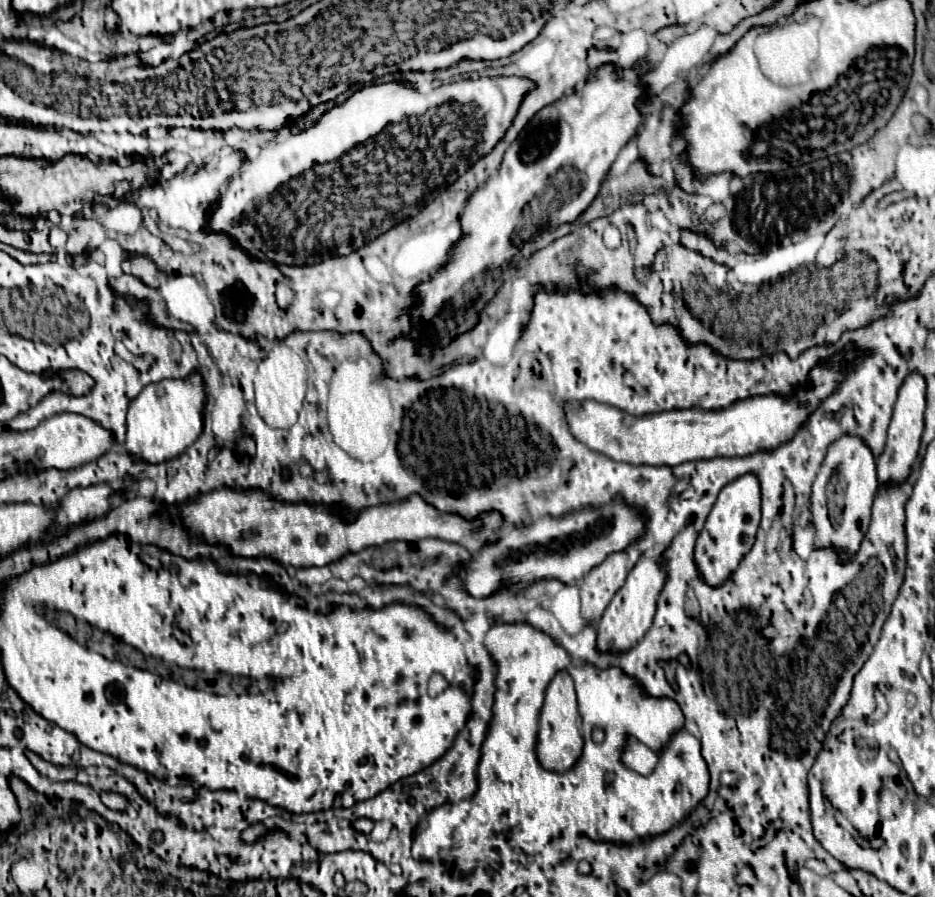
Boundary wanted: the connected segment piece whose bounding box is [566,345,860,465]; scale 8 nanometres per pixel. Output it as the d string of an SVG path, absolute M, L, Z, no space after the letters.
M848 345L844 351L834 355L830 363L812 369L810 391L798 387L788 399L782 399L778 395L762 395L736 401L734 405L720 411L704 411L694 407L682 411L650 413L642 417L622 413L622 409L606 403L582 401L566 403L566 421L572 435L578 441L586 443L590 449L632 465L680 465L696 459L752 455L756 451L776 449L778 445L788 441L806 421L808 413L834 391L836 383L842 379L840 363L850 361L858 355L860 353Z

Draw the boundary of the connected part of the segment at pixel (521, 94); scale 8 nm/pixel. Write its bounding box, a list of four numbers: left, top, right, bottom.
[506,75,536,131]

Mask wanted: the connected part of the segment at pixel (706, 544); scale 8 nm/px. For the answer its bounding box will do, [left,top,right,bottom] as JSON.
[694,475,760,587]

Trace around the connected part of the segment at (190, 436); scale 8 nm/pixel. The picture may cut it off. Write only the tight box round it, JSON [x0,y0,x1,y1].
[124,375,206,463]

